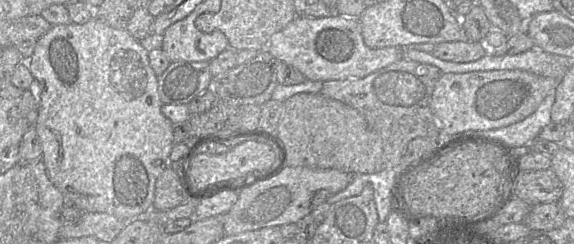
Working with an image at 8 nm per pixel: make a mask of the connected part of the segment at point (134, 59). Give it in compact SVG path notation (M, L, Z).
M94 16L85 24L70 23L52 26L36 43L27 61L33 78L41 87L41 101L37 109L35 129L42 148L42 161L51 182L61 191L66 202L74 203L82 211L110 214L123 222L142 218L153 207L155 184L165 168L170 167L170 153L174 145L173 123L162 113L163 103L158 92L158 76L150 66L148 51L125 29L115 29Z

